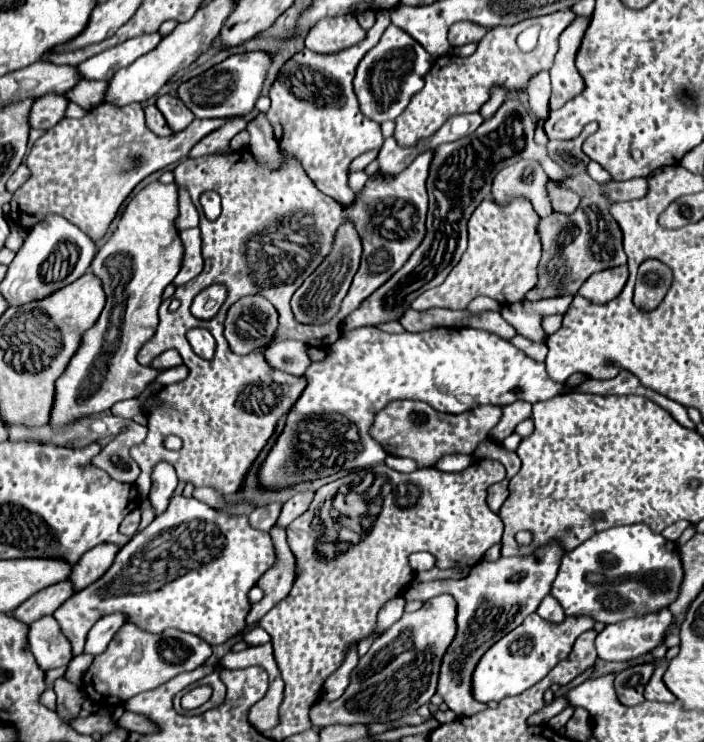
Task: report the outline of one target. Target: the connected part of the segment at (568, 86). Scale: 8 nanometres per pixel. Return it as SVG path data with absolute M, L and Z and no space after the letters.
M577 17L567 31L563 31L559 39L559 53L555 55L555 63L549 71L551 75L551 93L549 107L551 110L561 108L567 101L580 94L584 88L584 80L575 66L575 57L581 37L589 27L589 17Z

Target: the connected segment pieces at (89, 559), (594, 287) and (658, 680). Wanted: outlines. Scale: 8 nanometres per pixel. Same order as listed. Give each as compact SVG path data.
M103 543L97 545L95 549L89 549L79 559L79 563L71 569L71 575L67 577L73 583L73 591L81 591L91 583L95 583L99 577L103 577L103 573L111 567L117 551L119 547L111 543Z
M627 265L611 267L611 269L605 269L605 271L593 273L581 285L579 295L589 299L591 303L609 303L611 299L615 299L621 293L627 277L629 277Z
M667 663L659 665L659 667L655 669L651 681L647 683L645 693L643 693L647 701L663 701L663 703L673 703L673 701L675 701L673 693L671 693L671 691L665 687L665 683L663 683L663 673L665 673L665 669L667 669Z

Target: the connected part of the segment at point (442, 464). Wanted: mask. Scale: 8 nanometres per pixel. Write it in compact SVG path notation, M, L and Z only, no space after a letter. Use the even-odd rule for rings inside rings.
M445 455L443 461L439 461L435 467L441 471L461 471L467 469L475 459L471 455Z

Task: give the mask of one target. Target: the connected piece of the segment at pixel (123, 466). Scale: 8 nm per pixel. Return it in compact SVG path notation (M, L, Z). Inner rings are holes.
M143 425L127 427L127 433L119 433L117 437L113 437L105 445L105 449L93 457L93 465L99 465L115 481L135 483L135 479L139 477L139 465L133 459L129 459L129 447L141 443L145 437L147 427Z

